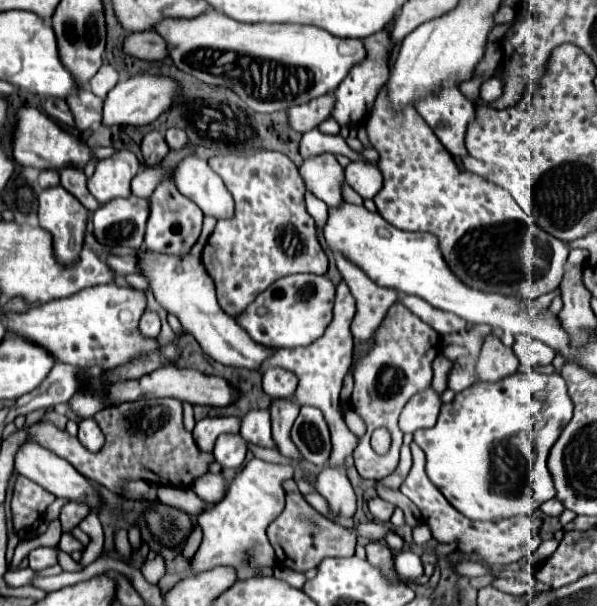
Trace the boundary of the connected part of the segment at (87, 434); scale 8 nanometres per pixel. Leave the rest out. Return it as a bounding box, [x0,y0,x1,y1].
[78,419,104,451]

